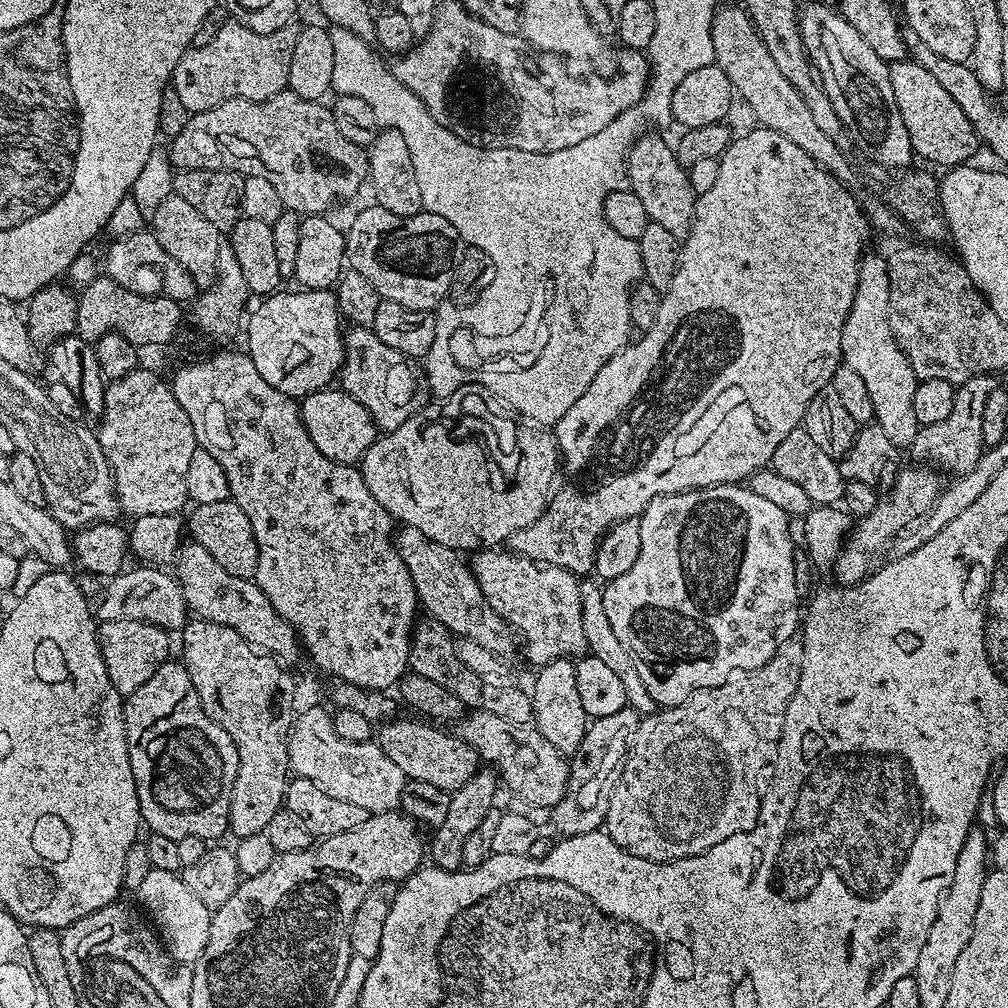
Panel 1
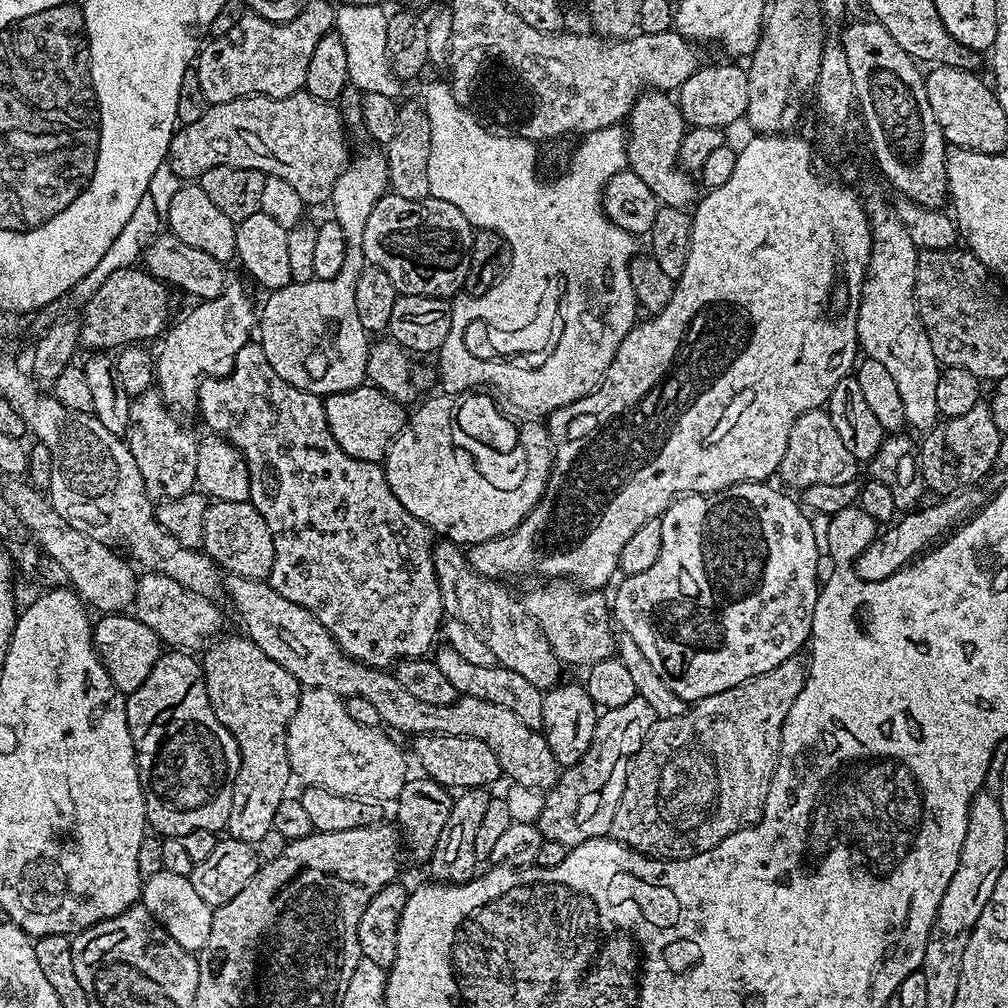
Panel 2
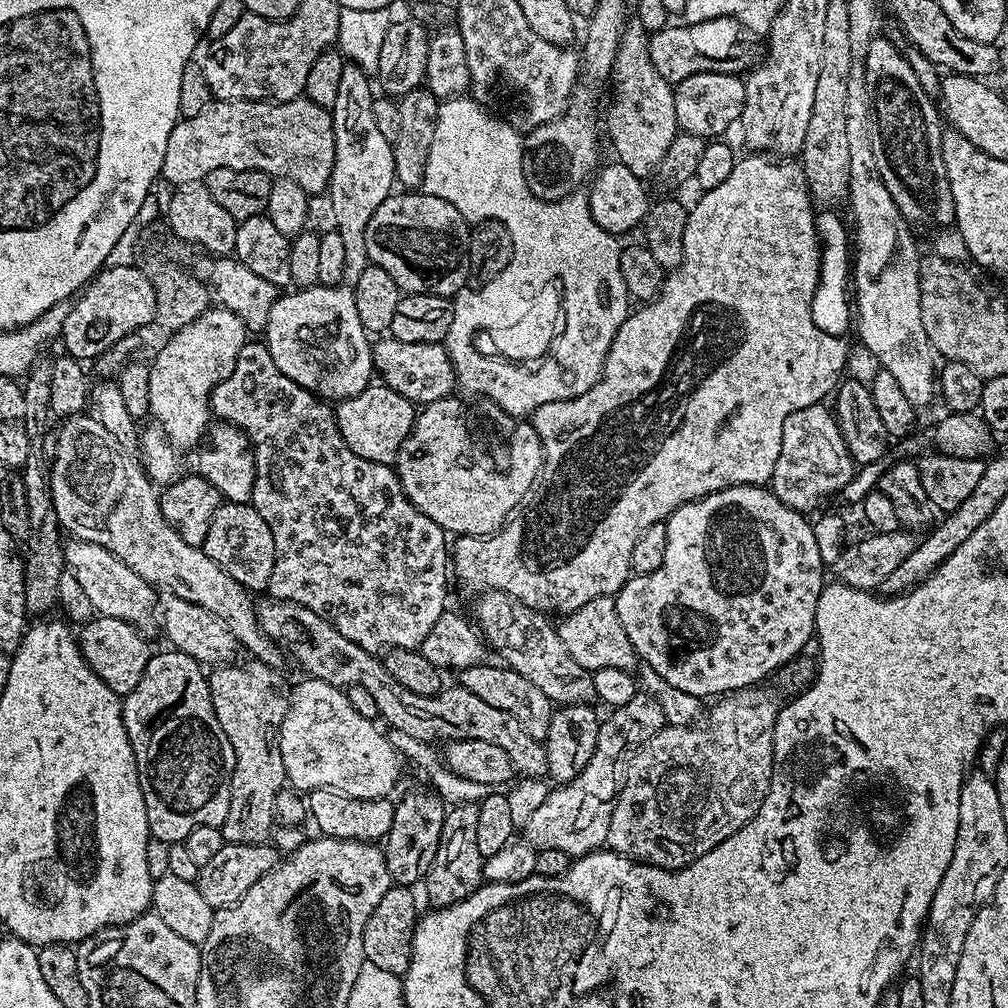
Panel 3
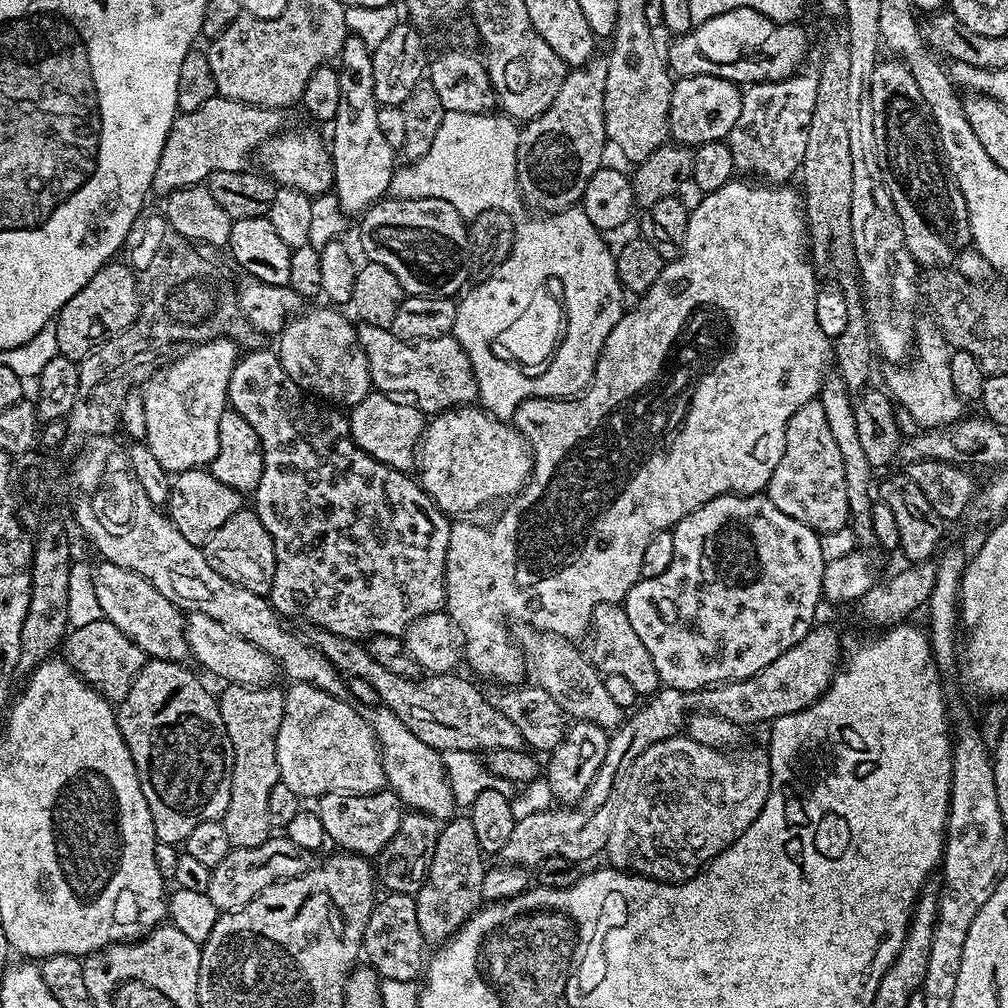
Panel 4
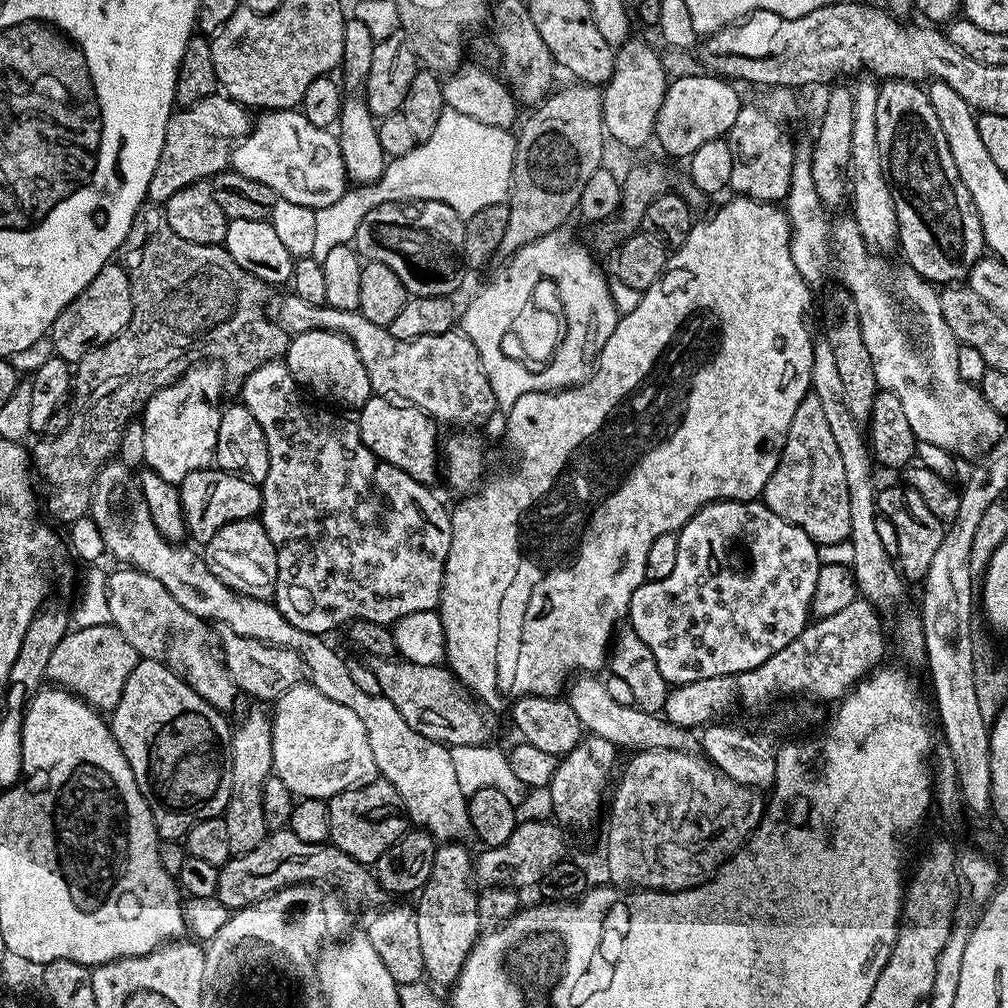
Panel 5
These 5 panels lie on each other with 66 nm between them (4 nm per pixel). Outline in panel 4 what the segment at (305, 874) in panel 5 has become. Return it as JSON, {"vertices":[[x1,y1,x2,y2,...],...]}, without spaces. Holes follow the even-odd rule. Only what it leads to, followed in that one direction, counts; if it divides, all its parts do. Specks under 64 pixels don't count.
{"vertices":[[280,834,262,842,262,846,233,848,228,852,226,858,222,858,222,862,218,862,218,866,211,869,207,894,220,912,233,912,246,906,246,902,253,900,264,888,269,888,280,880,294,878,309,866,310,853,302,846,290,842,287,835]]}

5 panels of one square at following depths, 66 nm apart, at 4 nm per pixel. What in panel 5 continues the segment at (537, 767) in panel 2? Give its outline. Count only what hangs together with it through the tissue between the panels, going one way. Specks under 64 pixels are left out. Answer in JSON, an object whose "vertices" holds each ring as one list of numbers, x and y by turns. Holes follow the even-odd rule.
{"vertices":[[373,659,370,667,372,673,378,678,380,695,390,698,390,702,394,702,398,714,402,714,402,718,406,718,406,723,409,726,414,726,414,730,418,730,418,734,422,734,426,738,430,738,448,748,470,746,471,744,488,744,493,739,491,738,492,724,488,721,487,716,489,713,477,703,472,693,456,679,456,675,452,673,451,668,440,664,418,666,405,659,401,659,400,664,396,663,395,659]]}

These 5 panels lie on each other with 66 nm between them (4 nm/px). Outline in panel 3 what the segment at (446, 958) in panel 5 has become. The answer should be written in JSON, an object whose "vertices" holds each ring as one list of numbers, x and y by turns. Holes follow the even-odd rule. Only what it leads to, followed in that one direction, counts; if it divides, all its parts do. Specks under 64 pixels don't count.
{"vertices":[[460,804,449,807,442,822,442,838,438,842,438,854,423,881,428,891,429,905,447,906,465,900,476,891,484,880,485,856,478,850,478,807,476,804]]}

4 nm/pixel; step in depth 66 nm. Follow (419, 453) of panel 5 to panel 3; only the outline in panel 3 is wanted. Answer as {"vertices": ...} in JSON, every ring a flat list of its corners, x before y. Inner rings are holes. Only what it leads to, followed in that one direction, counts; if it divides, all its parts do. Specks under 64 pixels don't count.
{"vertices":[[373,382,362,394,335,405,336,425,350,450,358,458,366,458,375,464,395,465,402,442,411,434,418,415,417,405,402,394,390,390,383,382]]}

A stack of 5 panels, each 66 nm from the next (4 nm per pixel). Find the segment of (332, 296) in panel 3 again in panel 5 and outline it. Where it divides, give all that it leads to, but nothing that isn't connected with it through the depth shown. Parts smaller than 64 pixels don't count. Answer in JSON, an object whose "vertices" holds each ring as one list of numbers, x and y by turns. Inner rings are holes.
{"vertices":[[353,18,343,21,340,37,342,38,342,58,339,71,344,72,344,80,342,79,344,101,340,107,338,139,342,150,342,162,353,185,373,184,384,173,386,163,382,142,378,142,377,121,364,100,364,87,366,78,370,78,370,65,374,59,374,46,377,41,371,36,365,23],[310,330,295,333,289,339,286,363,290,374,301,389,313,392,332,404,345,404,359,410,374,394,370,378,366,378,366,366,358,358,358,350,342,334,330,330]]}

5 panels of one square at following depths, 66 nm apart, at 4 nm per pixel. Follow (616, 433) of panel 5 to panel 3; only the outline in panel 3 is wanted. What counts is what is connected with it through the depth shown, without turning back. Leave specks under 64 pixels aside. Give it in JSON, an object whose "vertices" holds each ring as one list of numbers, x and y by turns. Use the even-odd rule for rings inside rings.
{"vertices":[[772,154,748,155,752,156,741,155,737,159,734,170,730,170,722,186,707,189,701,195,704,197,696,205,691,205,686,222,686,254,682,258,682,266,671,269,665,275,655,300,638,307,637,312,635,309,622,322,604,359,604,374,600,381,589,392,575,396,573,400,546,402,546,406,538,406,538,410,532,412,530,423,537,438,544,443,544,469,538,472,530,499,504,527,491,536,455,537,450,548,450,564,455,579,457,576,466,587,508,592,512,596,526,598,530,607,545,614,577,612,586,606,586,602,599,596,615,597,620,587,633,575,634,542,638,542,638,538,642,538,650,526,667,521,670,513,683,504,721,492,723,488,743,489,744,484,767,485,774,474,774,462,782,450,782,426,786,418,794,414,794,410,802,410,802,406,814,406,831,397,841,383,845,375,844,363,848,360,848,340,843,336,824,334,811,321,811,299,819,282,821,242,815,228,817,213,801,165]]}

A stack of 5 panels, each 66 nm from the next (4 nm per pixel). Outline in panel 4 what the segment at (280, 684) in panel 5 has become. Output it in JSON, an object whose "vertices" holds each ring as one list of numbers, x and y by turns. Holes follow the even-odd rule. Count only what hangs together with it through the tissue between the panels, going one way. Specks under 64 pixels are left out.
{"vertices":[[187,613,184,633,191,659,193,661,196,659,206,671,221,676,228,684,246,684,249,688,262,688,271,685,275,681,272,679,278,676,274,658,258,650,254,642,246,642,246,638,238,638,238,634,226,630,222,622,214,622,214,618,206,614]]}

